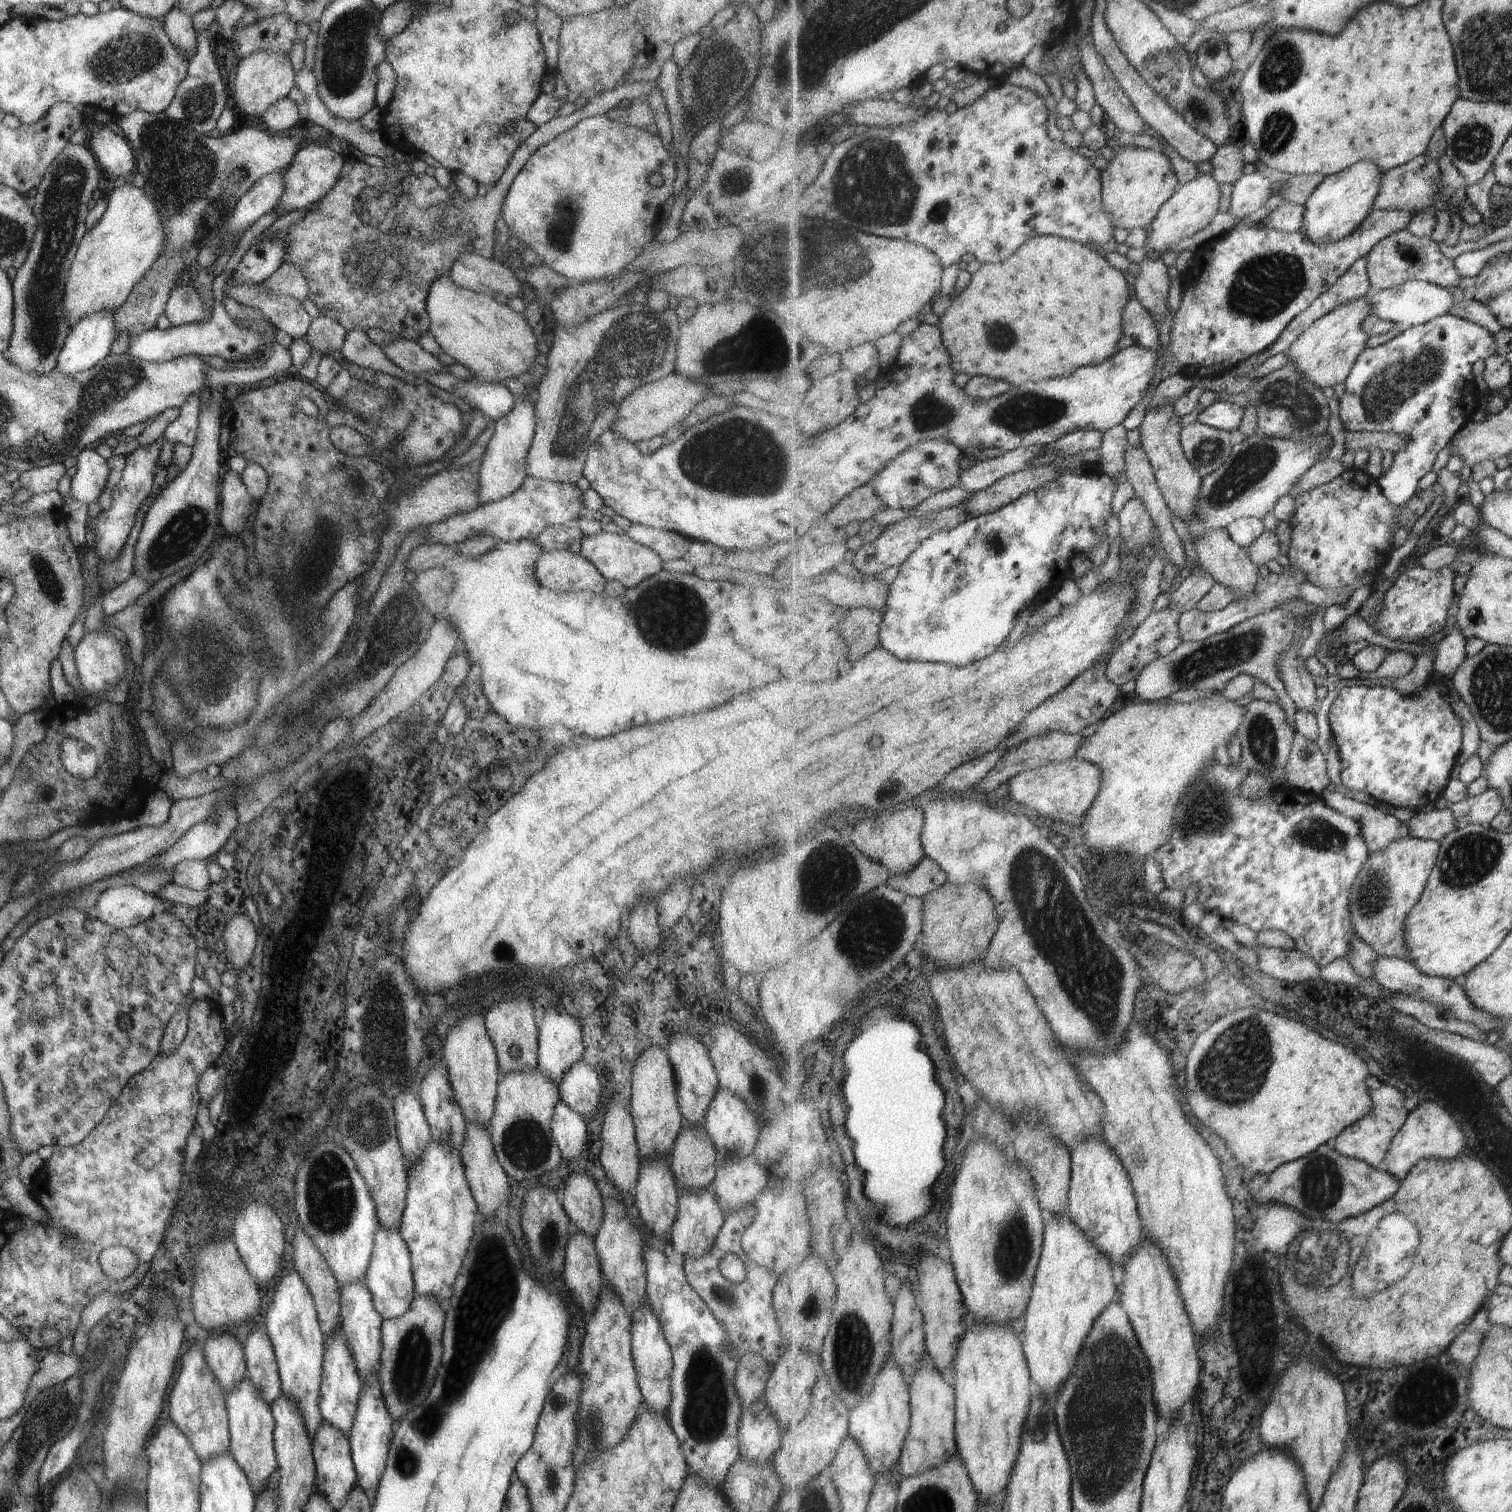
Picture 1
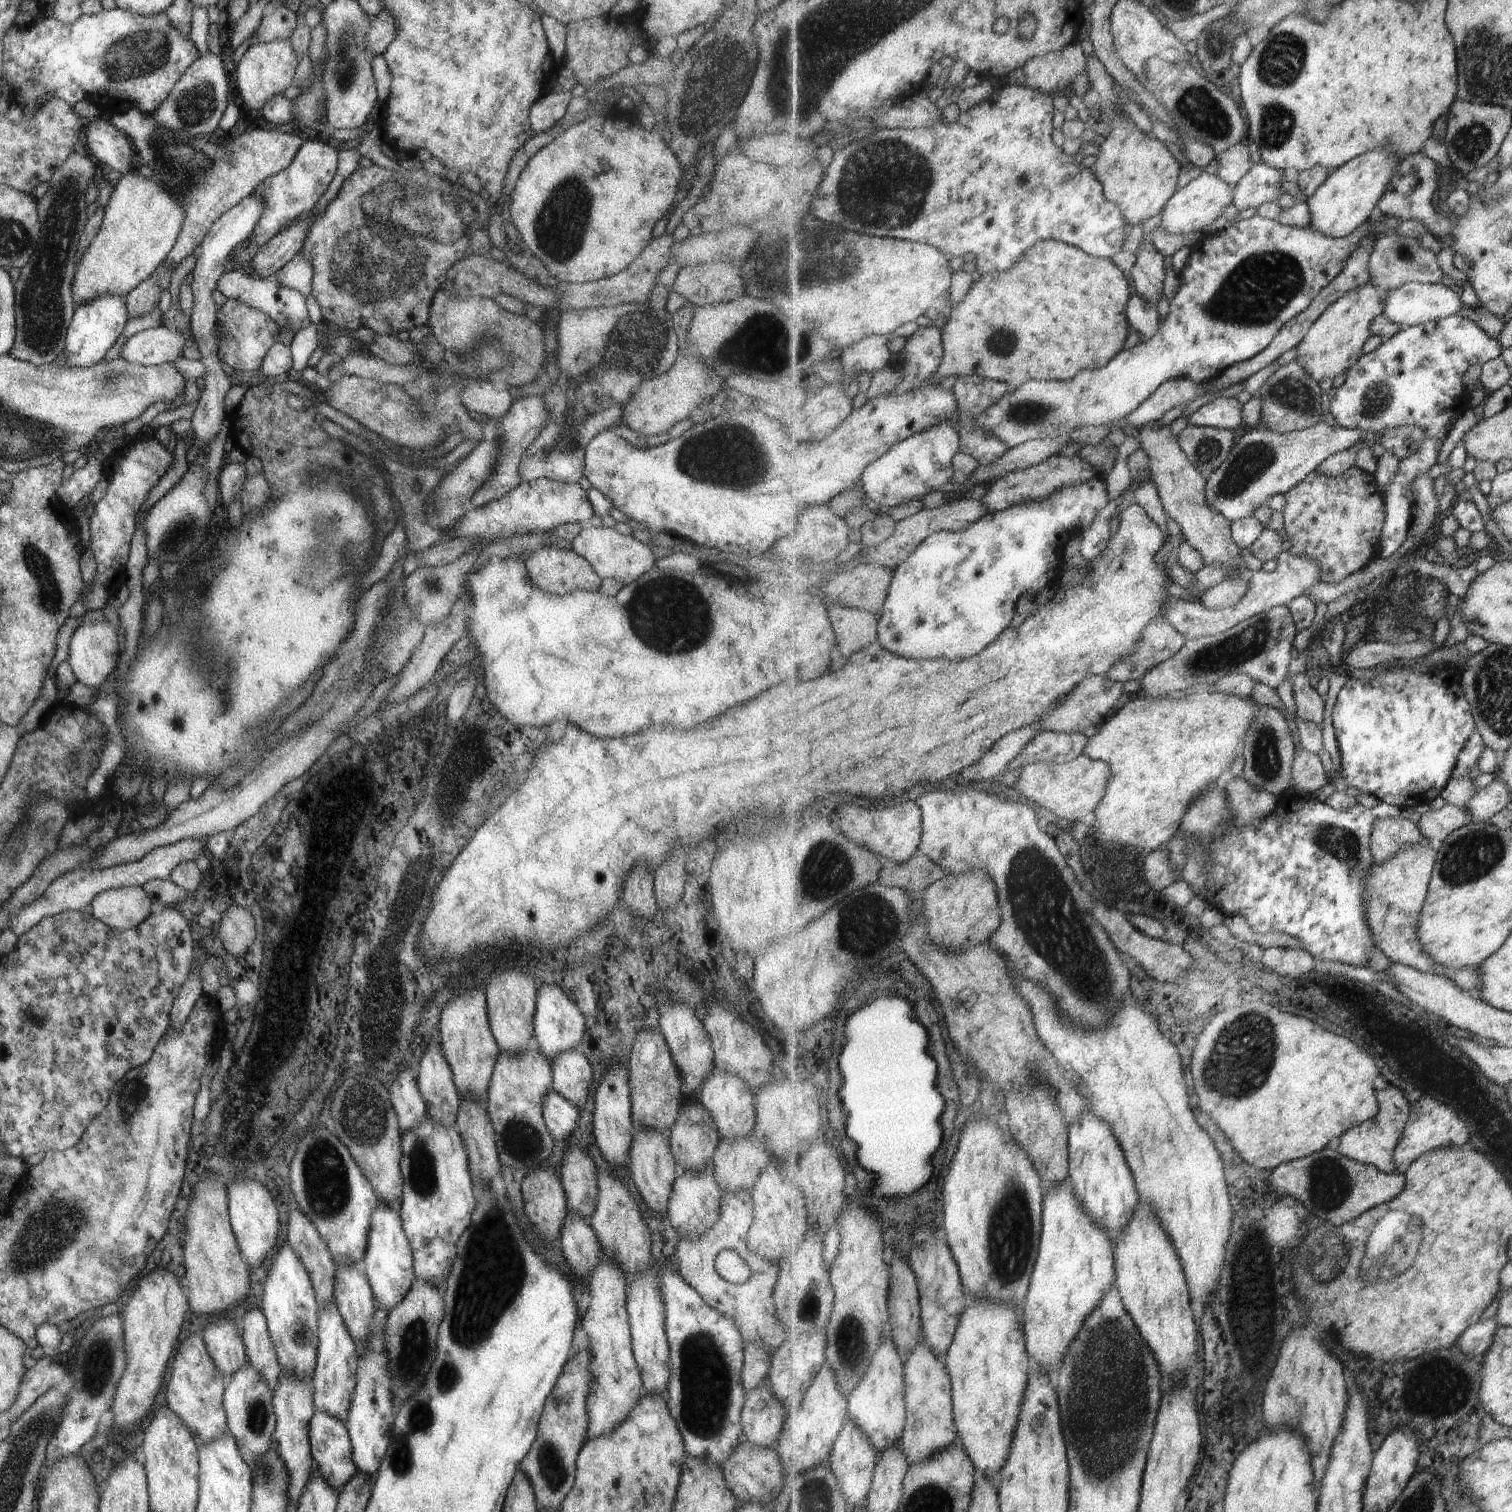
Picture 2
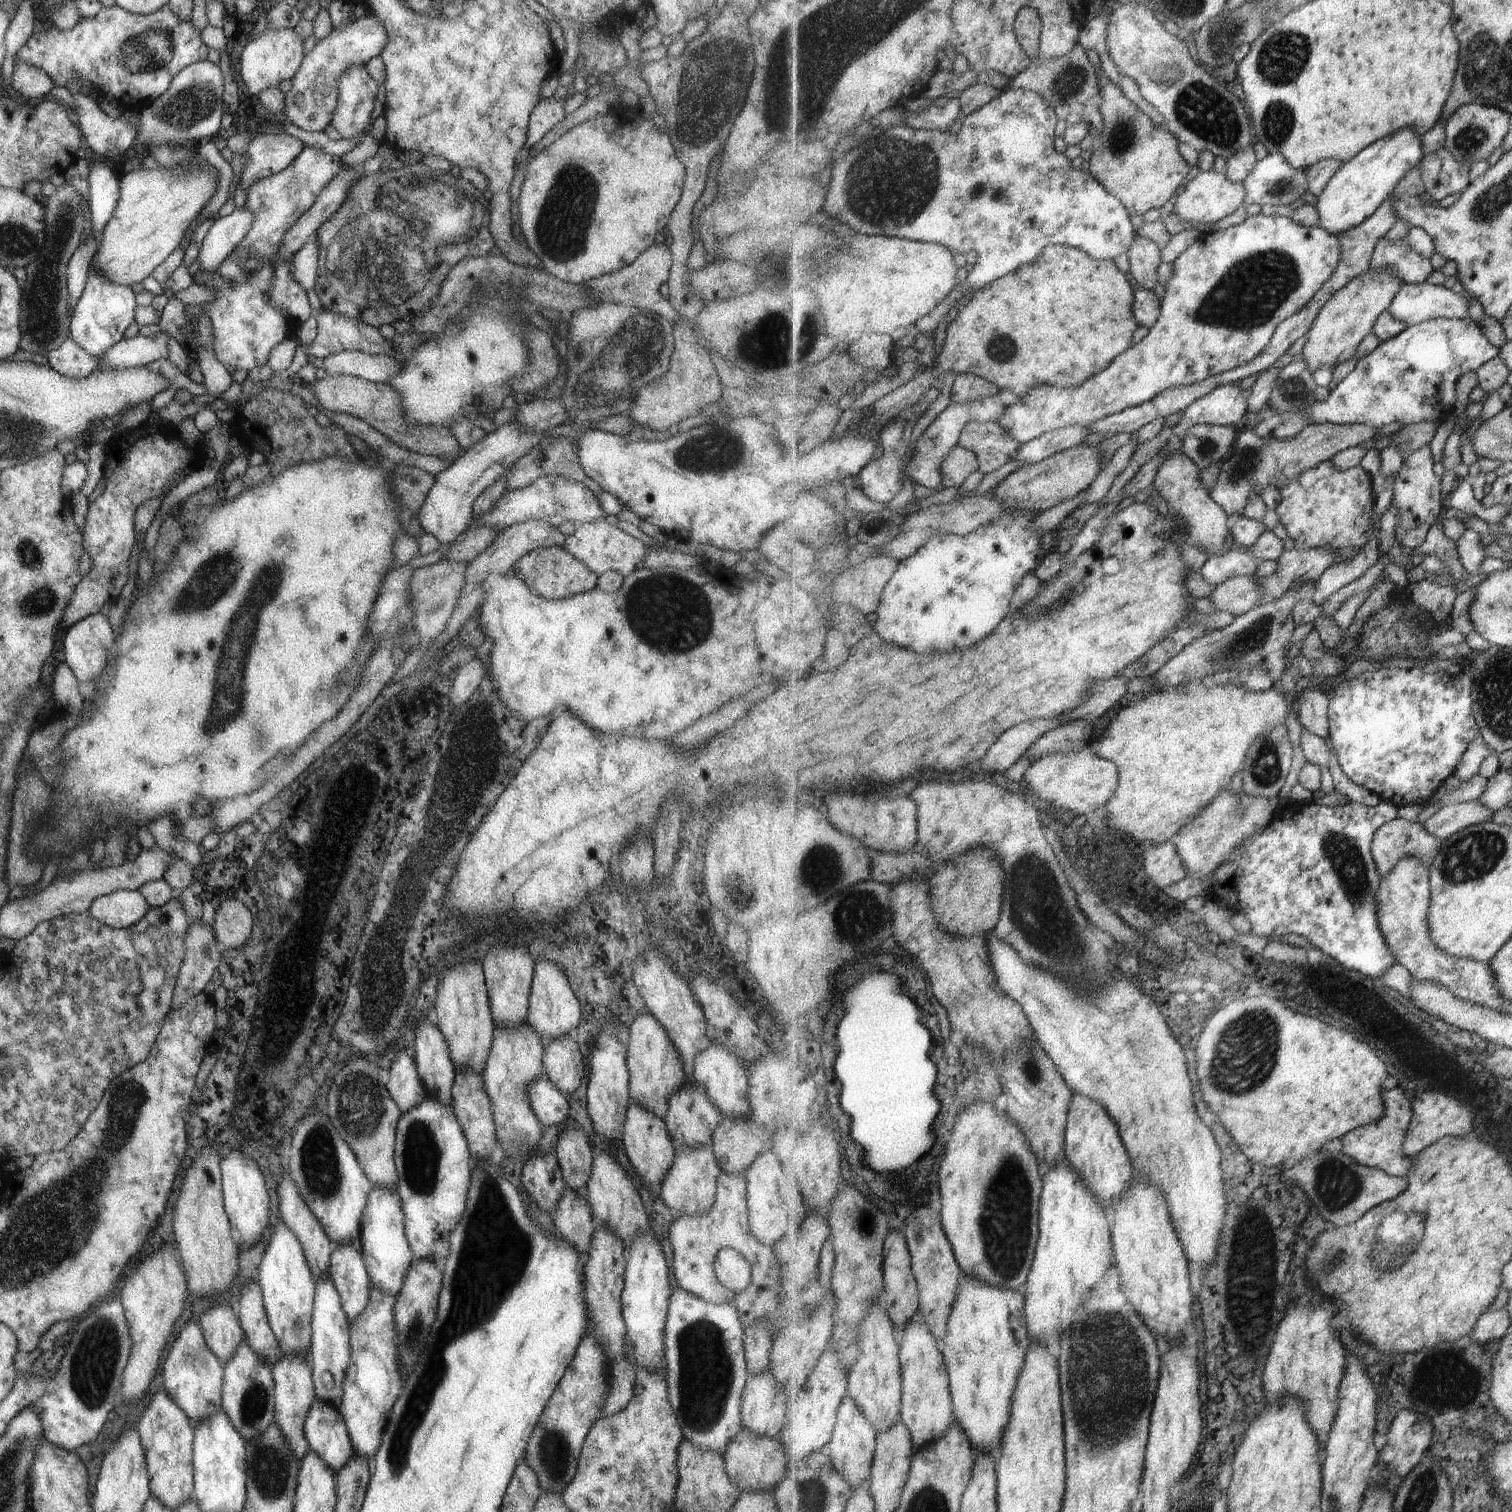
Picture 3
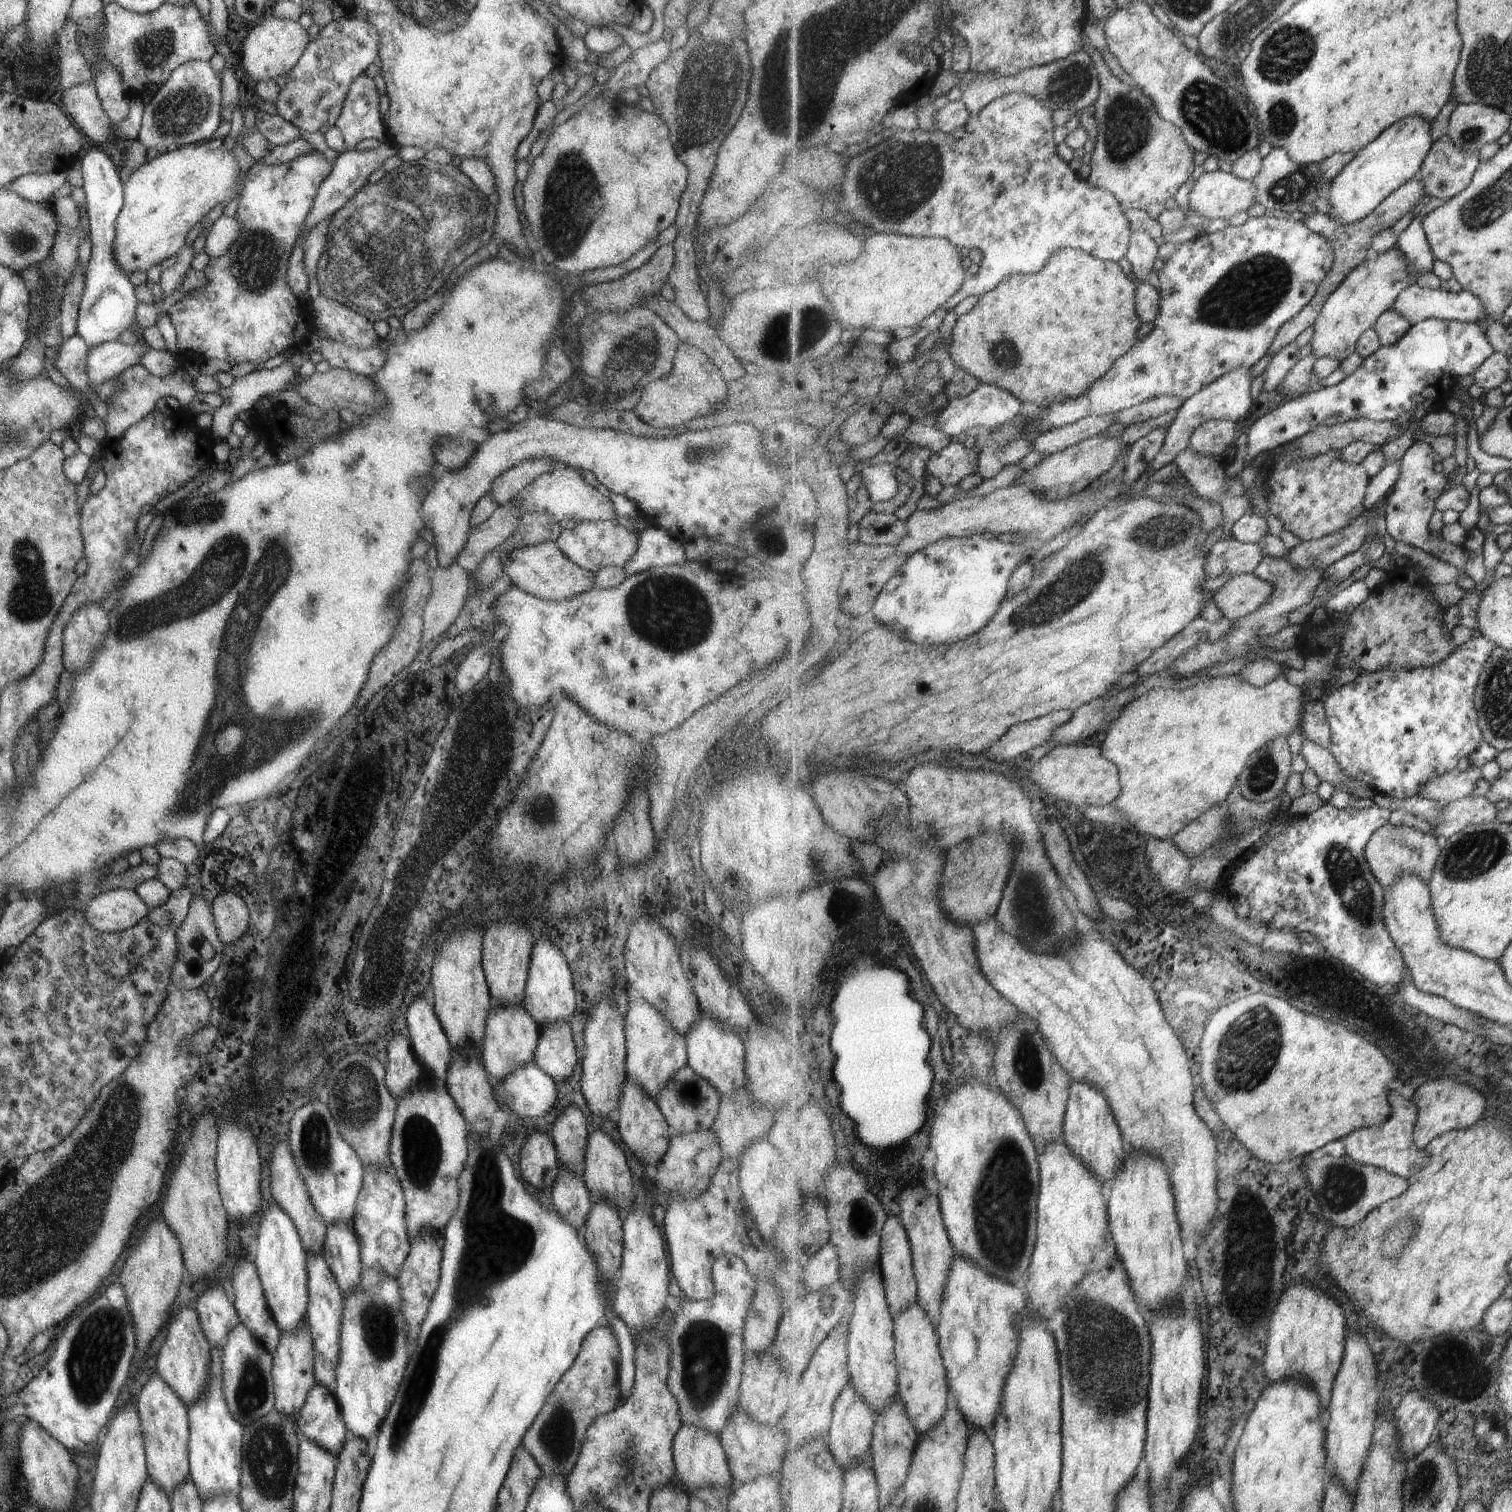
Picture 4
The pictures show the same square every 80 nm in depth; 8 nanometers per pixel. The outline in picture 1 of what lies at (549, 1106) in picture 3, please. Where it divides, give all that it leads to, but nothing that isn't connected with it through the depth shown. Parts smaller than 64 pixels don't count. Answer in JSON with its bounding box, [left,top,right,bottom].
[549,1099,588,1159]

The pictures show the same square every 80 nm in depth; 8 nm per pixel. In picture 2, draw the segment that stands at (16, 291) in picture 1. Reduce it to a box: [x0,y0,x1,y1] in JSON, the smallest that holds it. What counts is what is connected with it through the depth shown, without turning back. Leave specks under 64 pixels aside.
[6,151,97,367]

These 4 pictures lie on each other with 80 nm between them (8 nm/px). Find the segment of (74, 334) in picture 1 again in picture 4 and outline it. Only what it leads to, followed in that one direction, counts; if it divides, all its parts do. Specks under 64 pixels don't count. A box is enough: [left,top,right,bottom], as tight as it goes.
[75,144,134,347]

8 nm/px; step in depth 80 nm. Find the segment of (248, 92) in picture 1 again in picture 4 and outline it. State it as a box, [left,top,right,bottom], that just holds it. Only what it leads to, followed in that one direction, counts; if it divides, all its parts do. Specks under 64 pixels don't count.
[240,13,307,82]

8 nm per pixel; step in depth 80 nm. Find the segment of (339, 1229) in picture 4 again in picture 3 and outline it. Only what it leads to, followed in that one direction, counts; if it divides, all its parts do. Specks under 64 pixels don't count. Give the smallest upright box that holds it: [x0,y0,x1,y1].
[327,1240,370,1323]

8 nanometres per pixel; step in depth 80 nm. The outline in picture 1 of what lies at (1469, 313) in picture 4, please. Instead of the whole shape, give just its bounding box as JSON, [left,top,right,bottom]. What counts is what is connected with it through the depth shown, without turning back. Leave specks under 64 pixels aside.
[1366,281,1454,327]

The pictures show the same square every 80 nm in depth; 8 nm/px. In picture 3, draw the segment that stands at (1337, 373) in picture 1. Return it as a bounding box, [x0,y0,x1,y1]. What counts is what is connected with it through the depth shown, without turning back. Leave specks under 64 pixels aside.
[1301,268,1402,372]

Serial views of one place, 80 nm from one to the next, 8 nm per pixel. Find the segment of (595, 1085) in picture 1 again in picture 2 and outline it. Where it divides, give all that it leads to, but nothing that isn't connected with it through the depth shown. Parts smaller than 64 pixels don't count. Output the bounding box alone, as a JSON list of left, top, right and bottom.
[550,1048,591,1107]

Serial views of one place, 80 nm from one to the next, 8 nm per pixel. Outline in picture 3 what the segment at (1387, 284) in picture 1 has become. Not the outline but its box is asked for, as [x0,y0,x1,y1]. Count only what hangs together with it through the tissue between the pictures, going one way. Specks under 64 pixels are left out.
[1371,237,1433,284]

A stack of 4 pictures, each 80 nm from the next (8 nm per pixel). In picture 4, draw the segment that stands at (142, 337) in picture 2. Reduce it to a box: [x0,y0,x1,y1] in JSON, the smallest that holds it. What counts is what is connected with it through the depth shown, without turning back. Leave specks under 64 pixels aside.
[86,340,149,386]

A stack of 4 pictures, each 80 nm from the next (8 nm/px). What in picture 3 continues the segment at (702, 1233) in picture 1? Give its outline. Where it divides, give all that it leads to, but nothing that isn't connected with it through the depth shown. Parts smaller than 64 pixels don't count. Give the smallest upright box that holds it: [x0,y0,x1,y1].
[660,1144,720,1216]

